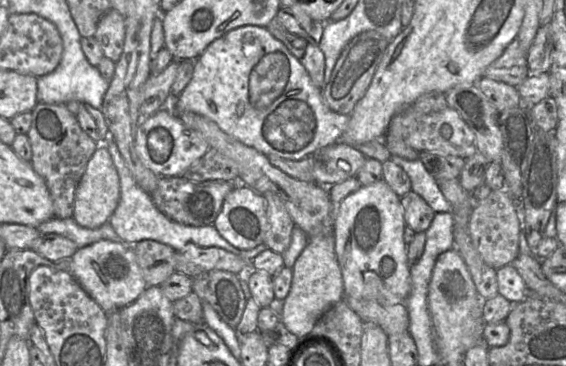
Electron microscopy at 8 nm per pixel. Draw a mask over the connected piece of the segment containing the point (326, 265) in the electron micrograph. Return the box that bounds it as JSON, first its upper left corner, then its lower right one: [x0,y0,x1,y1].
[281,233,343,340]

